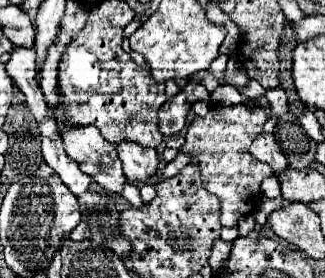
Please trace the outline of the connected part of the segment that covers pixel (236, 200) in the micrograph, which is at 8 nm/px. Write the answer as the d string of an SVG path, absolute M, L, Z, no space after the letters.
M215 105L205 117L195 117L187 129L181 151L197 157L205 189L221 201L221 225L225 227L237 227L237 221L243 215L255 211L261 199L261 181L273 175L273 169L267 163L261 163L249 155L249 145L263 131L265 121L265 109L249 111L245 105Z

